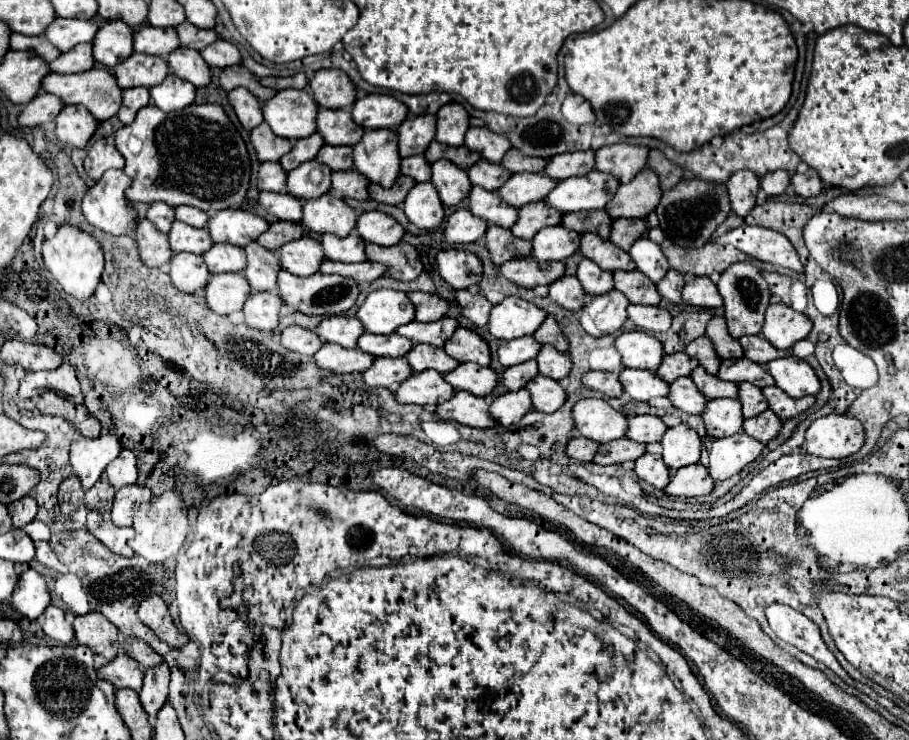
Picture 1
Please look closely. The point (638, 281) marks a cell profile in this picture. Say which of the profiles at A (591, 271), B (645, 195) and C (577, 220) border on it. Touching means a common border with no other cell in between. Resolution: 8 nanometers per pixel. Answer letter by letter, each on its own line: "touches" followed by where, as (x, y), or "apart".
A: touches (613, 280)
B: apart
C: apart

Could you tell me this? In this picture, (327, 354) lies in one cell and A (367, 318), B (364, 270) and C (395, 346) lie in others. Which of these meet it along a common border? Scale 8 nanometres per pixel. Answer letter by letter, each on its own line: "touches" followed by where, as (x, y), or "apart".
A: apart
B: apart
C: touches (366, 352)

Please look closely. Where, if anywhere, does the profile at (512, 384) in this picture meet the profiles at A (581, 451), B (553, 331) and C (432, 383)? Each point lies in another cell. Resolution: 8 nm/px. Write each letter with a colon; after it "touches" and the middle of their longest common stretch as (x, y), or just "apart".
A: apart
B: apart
C: apart

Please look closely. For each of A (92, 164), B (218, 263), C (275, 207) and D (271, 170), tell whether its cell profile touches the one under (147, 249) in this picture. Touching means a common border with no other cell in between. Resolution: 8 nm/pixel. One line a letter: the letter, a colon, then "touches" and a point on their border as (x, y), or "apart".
A: apart
B: apart
C: apart
D: apart

